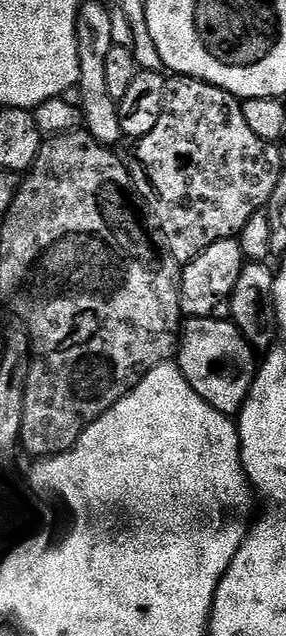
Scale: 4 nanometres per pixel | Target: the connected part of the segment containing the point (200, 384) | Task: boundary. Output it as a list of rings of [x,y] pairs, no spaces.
[[[190,318],[185,321],[180,333],[180,343],[176,349],[178,369],[188,378],[192,390],[225,416],[233,417],[242,411],[242,406],[250,397],[250,388],[256,375],[255,349],[244,338],[233,319]]]

